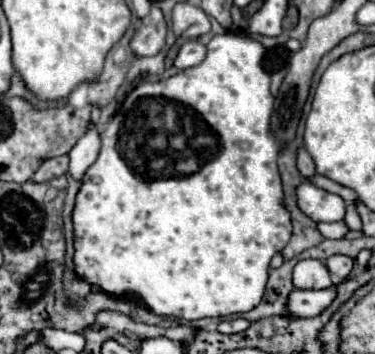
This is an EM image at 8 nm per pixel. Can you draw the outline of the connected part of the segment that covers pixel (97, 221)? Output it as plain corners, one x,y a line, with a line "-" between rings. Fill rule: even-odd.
227,32
221,36
213,36
207,44
207,58
193,68
187,68
167,80
155,84
139,84
121,104
121,110
109,120
107,130
101,134
101,154
97,162
85,172
83,186
77,194
75,210
73,210
73,224
75,224
75,270
81,278
85,278
91,286
99,290
123,296
135,294
139,296
145,306
161,316
175,316
185,320
199,320
199,318
223,318
231,314
243,314
253,310
261,298
269,276
269,262
271,258
285,248
291,238
289,226
289,212
283,208
283,188
281,178
277,172
277,156
281,150
281,142
271,132
271,112
273,112
273,94
269,90
269,74
261,66
261,58
265,48
261,42
253,40
251,36
-
153,98
149,110
145,110
149,120
141,120
141,100

